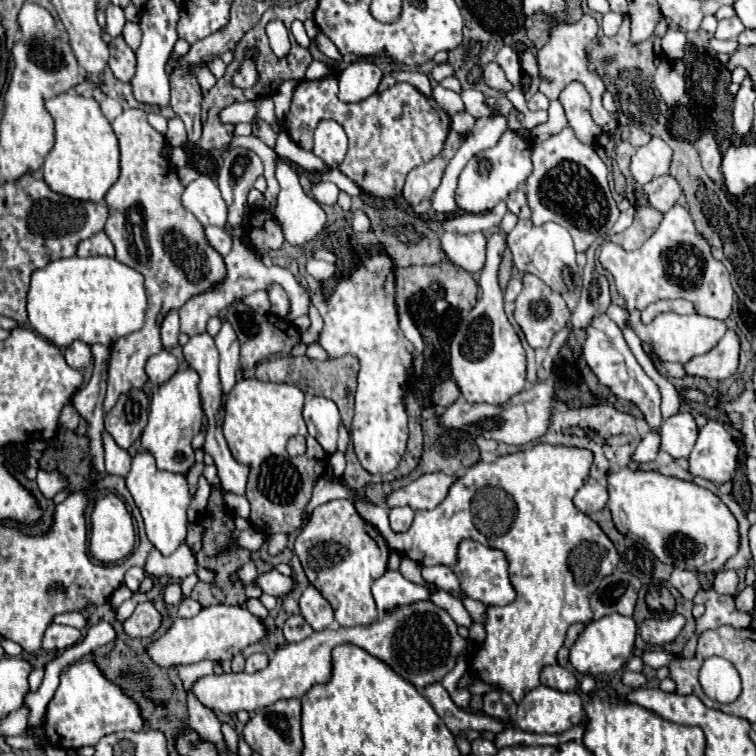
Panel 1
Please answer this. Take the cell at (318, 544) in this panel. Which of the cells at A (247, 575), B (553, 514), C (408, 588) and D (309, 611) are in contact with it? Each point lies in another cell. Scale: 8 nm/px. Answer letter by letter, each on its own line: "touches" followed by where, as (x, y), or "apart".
A: apart
B: touches (372, 526)
C: touches (371, 590)
D: touches (325, 600)

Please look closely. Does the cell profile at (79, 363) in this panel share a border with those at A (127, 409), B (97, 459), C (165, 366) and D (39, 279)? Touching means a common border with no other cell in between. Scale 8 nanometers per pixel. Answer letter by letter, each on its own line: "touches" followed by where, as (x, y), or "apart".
A: apart
B: touches (91, 356)
C: apart
D: touches (79, 340)

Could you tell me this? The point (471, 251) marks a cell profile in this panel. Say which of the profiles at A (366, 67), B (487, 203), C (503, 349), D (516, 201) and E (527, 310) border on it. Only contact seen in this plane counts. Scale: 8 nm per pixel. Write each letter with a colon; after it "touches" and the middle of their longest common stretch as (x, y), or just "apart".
A: apart
B: apart
C: touches (485, 256)
D: apart
E: apart

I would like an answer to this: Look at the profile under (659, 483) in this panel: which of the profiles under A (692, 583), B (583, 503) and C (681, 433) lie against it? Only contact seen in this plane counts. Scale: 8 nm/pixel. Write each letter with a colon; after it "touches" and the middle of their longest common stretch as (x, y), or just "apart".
A: touches (685, 568)
B: touches (607, 495)
C: apart

